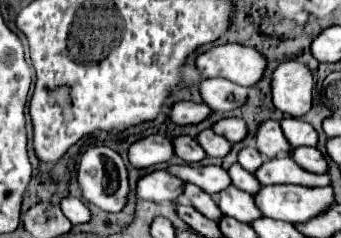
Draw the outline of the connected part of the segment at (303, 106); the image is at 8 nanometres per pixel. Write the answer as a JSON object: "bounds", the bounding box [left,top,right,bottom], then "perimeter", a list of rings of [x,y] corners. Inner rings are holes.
{"bounds":[270,60,314,118],"perimeter":[[[294,60],[278,64],[270,80],[272,102],[288,116],[300,118],[312,108],[314,80],[310,70]]]}

